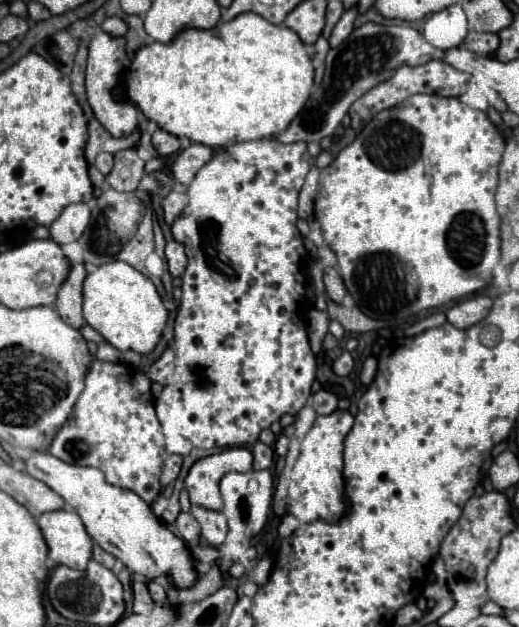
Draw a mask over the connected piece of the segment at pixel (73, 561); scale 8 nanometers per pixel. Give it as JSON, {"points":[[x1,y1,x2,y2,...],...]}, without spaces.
{"points":[[72,508,44,512,38,518,48,544,48,558,54,564,64,564,76,570,86,570,92,558,92,538,86,532,82,518]]}

